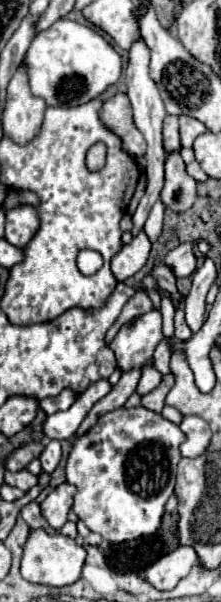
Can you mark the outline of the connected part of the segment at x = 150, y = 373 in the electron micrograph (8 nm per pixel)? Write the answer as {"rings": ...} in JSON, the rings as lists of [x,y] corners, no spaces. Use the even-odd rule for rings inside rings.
{"rings":[[[147,365],[147,367],[143,367],[143,375],[141,375],[141,381],[139,381],[137,393],[139,395],[147,395],[155,387],[159,387],[159,383],[161,383],[161,373],[153,365]]]}

